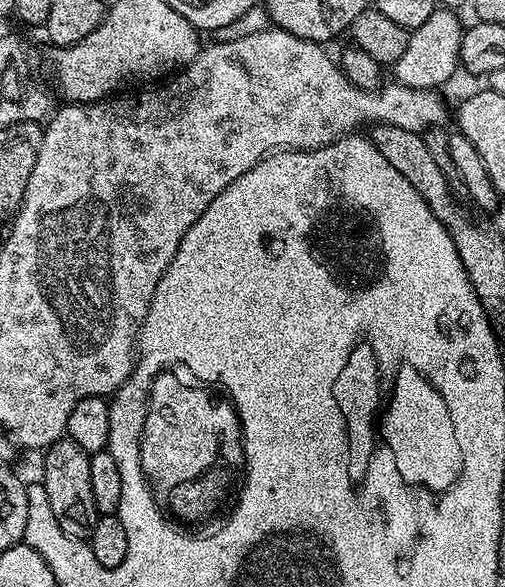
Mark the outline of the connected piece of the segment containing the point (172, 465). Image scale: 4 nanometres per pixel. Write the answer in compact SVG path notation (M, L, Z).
M171 370L161 371L152 383L146 425L140 434L144 475L157 492L163 493L169 493L183 482L194 481L209 468L215 468L220 447L228 459L240 461L244 457L240 419L231 402L223 394L213 393L200 385L183 387L179 377L172 374Z

